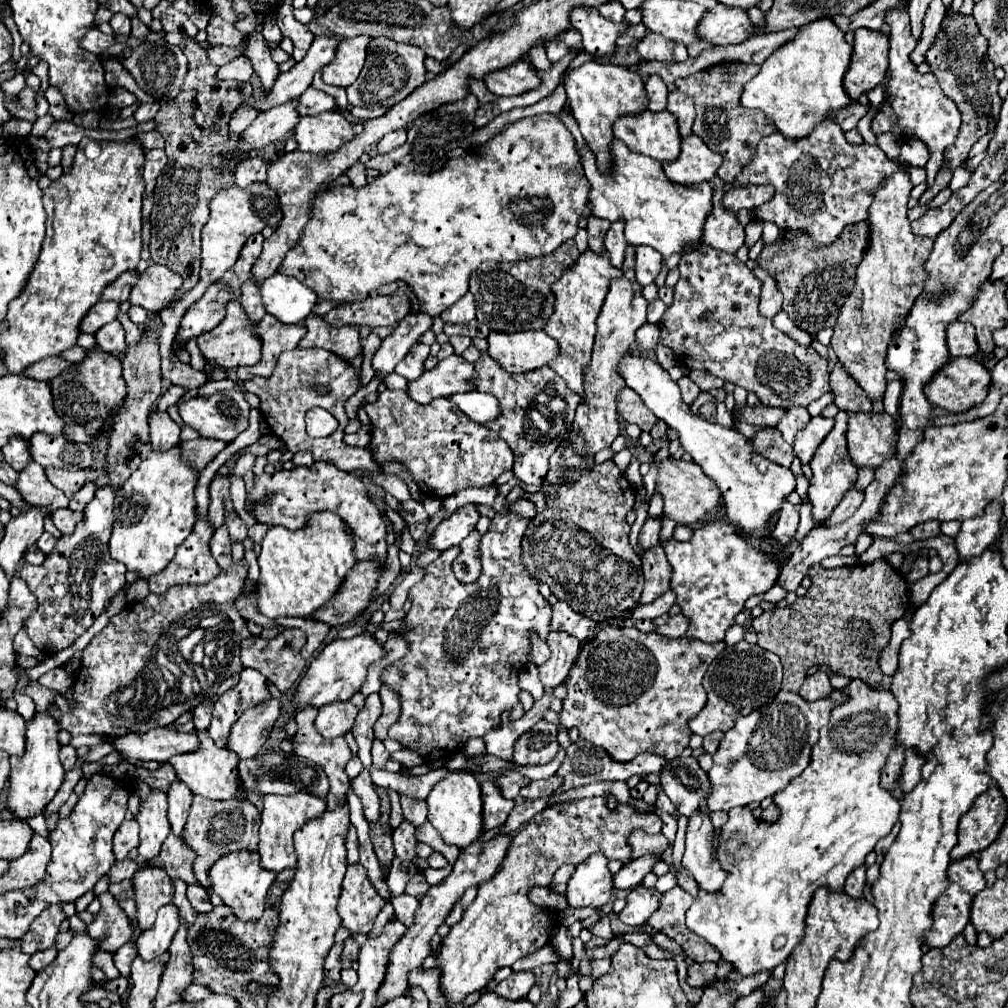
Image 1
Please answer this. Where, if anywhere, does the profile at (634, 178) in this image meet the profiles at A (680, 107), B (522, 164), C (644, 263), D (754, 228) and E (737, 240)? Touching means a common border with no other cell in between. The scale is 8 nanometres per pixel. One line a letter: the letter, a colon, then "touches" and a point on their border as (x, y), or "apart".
A: apart
B: touches (584, 176)
C: touches (652, 248)
D: apart
E: touches (706, 216)

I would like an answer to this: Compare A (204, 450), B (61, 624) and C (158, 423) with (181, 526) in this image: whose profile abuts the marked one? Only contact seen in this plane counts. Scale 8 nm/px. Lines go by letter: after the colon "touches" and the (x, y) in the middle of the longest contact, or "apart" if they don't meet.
A: touches (186, 461)
B: touches (111, 532)
C: touches (165, 450)

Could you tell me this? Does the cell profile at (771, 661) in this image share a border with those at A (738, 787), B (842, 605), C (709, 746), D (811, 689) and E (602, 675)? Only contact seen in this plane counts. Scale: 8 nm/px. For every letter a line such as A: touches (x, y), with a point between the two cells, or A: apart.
A: touches (752, 710)
B: touches (772, 652)
C: touches (713, 732)
D: apart
E: touches (705, 692)

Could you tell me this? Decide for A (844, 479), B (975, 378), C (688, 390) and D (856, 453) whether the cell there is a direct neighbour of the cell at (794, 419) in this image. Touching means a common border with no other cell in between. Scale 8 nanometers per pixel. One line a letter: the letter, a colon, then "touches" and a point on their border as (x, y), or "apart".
A: apart
B: apart
C: apart
D: apart

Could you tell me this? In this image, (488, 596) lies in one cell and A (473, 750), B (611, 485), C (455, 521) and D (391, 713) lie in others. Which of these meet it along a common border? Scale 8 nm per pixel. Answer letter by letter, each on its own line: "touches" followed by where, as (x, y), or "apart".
A: touches (469, 738)
B: touches (521, 554)
C: touches (450, 547)
D: touches (399, 703)

